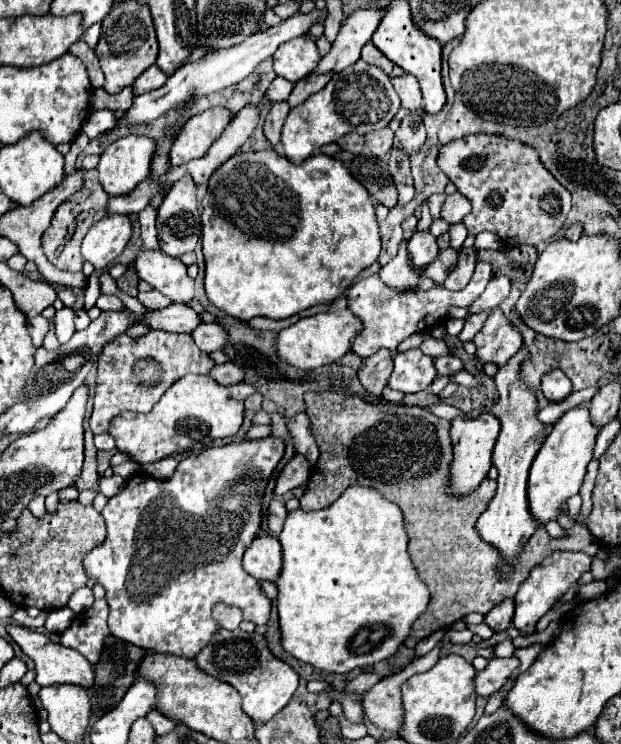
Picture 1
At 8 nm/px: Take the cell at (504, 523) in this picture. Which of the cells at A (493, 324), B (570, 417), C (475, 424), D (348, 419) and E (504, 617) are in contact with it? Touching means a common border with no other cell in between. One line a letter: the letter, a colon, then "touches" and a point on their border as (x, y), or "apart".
A: touches (512, 357)
B: touches (527, 484)
C: touches (497, 436)
D: touches (492, 545)
E: apart

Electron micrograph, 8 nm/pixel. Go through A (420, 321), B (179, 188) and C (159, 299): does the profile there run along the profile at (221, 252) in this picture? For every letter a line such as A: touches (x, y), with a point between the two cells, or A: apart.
A: touches (352, 283)
B: touches (200, 223)
C: apart

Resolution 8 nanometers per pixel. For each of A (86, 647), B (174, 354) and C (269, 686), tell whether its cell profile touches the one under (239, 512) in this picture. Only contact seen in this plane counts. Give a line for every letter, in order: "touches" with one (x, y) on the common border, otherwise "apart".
A: touches (107, 616)
B: apart
C: touches (208, 643)

